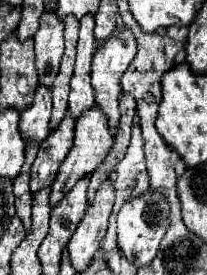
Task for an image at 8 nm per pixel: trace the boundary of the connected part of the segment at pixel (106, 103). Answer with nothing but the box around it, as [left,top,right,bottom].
[92,29,136,137]

